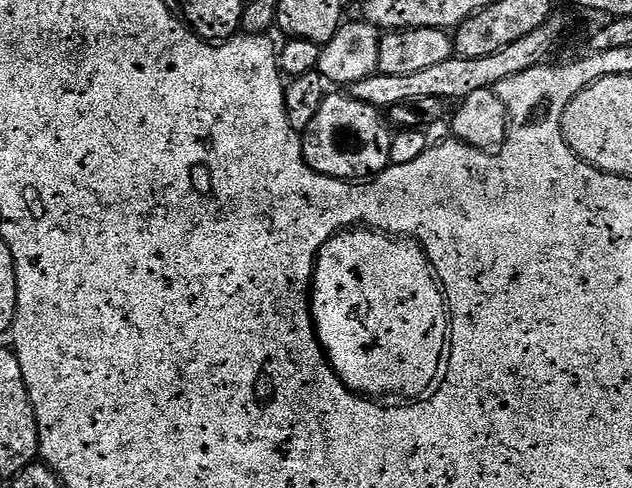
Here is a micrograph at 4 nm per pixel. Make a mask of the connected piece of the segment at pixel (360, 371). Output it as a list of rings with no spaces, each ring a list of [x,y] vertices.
[[[348,229],[346,231],[339,232],[338,235],[335,235],[331,240],[329,240],[326,245],[324,245],[321,250],[319,250],[319,256],[315,262],[315,277],[311,280],[311,316],[315,322],[315,332],[319,338],[319,343],[323,347],[324,353],[327,354],[327,359],[331,363],[331,368],[337,373],[337,377],[341,377],[341,381],[346,385],[347,388],[351,391],[355,391],[358,395],[366,395],[368,397],[383,397],[379,395],[400,395],[400,400],[403,401],[415,401],[420,397],[426,396],[427,391],[431,387],[431,382],[438,380],[441,375],[441,368],[445,363],[445,348],[449,343],[449,308],[445,302],[445,295],[441,290],[441,284],[436,278],[436,274],[431,269],[430,263],[427,261],[427,253],[423,250],[420,244],[406,238],[406,237],[392,237],[382,230],[379,229]]]

